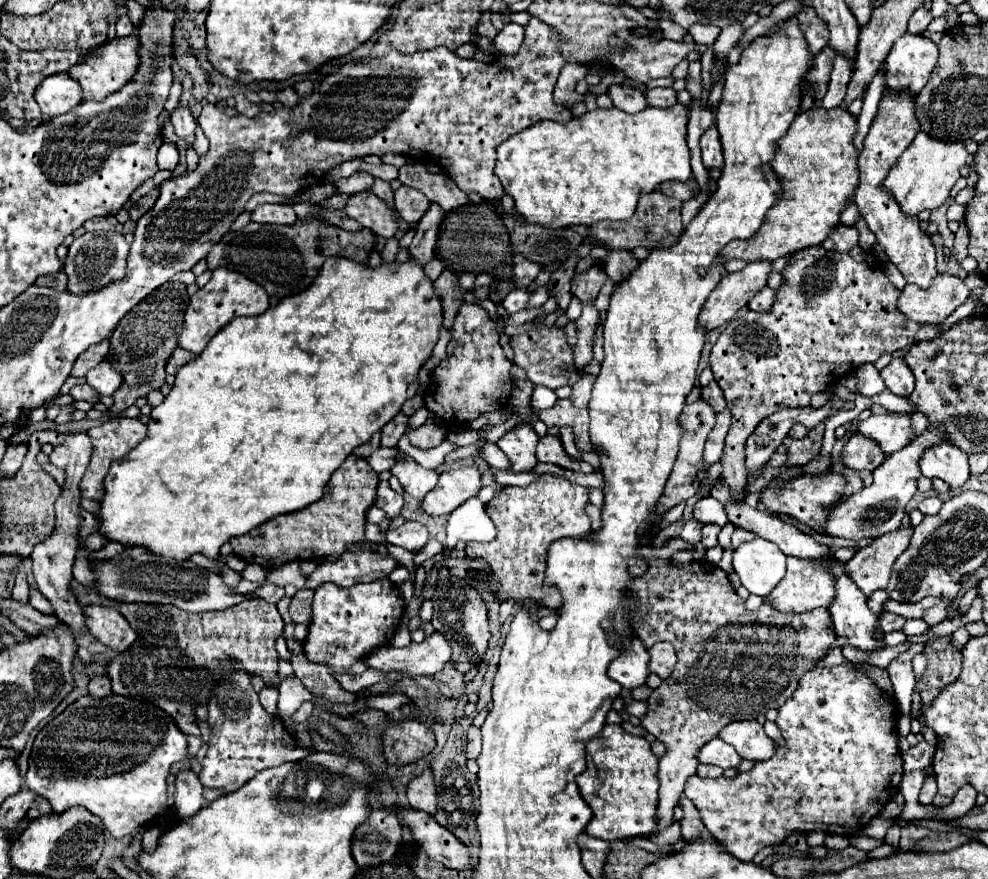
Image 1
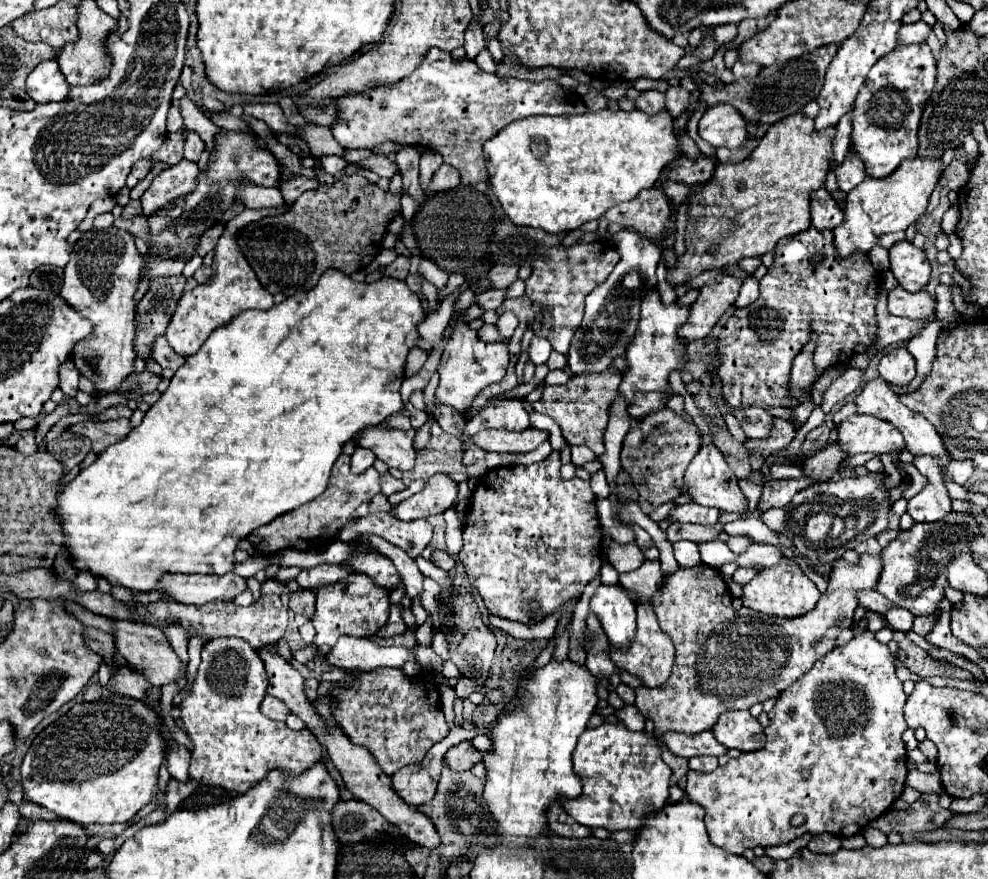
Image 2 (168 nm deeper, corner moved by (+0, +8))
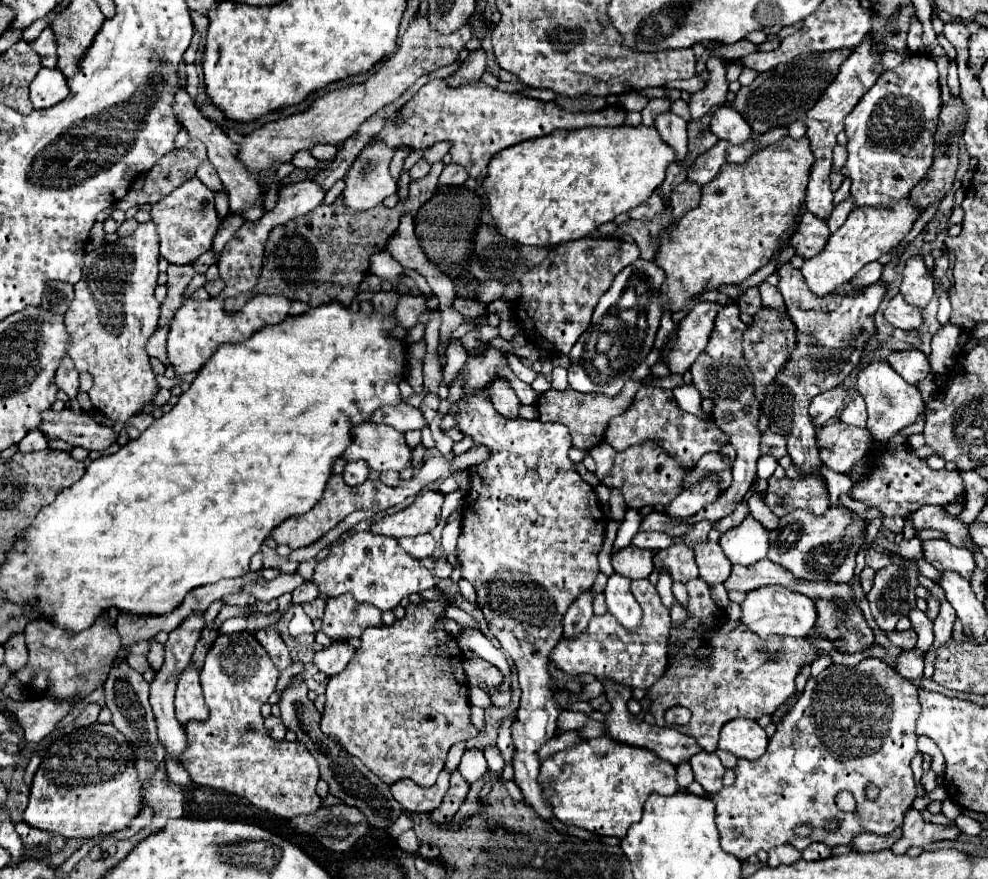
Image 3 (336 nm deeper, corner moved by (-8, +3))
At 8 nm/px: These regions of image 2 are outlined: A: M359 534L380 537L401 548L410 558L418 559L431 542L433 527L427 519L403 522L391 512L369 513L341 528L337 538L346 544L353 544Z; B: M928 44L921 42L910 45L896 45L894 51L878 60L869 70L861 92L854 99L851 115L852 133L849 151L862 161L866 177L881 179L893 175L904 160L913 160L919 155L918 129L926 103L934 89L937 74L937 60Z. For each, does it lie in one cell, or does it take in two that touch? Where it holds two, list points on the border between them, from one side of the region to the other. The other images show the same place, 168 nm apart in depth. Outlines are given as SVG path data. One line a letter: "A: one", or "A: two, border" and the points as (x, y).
A: one
B: one

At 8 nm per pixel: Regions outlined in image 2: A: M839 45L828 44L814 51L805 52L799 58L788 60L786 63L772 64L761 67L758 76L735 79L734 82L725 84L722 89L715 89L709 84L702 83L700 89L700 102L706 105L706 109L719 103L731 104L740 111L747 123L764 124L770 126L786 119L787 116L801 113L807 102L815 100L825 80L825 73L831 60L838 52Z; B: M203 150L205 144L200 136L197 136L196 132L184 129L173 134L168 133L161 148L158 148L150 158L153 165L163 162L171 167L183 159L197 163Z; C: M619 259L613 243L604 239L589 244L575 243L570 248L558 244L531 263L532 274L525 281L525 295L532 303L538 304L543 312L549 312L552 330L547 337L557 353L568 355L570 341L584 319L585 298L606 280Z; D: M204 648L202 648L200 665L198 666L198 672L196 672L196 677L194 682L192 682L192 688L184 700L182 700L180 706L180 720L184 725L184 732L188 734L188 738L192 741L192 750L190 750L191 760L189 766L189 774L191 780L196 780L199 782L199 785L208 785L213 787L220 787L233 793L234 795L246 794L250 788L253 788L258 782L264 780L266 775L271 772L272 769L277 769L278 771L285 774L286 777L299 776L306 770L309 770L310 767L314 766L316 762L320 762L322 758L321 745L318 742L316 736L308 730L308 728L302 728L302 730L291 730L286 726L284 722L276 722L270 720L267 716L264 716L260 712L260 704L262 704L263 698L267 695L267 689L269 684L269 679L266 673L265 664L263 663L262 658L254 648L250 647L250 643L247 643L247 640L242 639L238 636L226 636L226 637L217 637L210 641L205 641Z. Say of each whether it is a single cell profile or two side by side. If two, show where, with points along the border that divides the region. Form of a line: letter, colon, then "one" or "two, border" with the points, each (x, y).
A: one
B: two, border (184, 130), (182, 151), (184, 158)
C: one
D: one

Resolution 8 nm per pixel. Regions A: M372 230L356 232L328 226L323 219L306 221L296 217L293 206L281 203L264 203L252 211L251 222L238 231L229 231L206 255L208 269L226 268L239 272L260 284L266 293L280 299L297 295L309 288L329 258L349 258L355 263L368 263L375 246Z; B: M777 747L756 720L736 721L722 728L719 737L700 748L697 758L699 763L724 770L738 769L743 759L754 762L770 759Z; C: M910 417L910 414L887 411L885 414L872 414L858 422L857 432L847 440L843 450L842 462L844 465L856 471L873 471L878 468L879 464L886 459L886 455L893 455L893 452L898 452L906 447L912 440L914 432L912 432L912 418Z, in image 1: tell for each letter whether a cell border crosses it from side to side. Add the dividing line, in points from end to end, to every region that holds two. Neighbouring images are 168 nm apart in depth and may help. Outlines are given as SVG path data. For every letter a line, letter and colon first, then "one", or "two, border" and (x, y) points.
A: two, border (299, 219), (291, 224), (251, 221)
B: two, border (718, 737), (732, 746), (743, 758)
C: two, border (857, 431), (871, 438), (887, 454)

